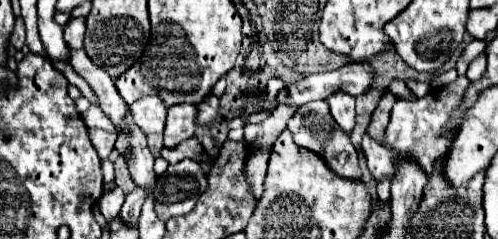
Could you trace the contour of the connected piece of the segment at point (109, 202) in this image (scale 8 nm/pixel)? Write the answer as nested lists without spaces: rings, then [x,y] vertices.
[[[118,186],[112,192],[104,192],[102,198],[100,198],[100,202],[98,202],[98,206],[100,206],[100,210],[102,210],[102,214],[104,214],[104,218],[108,222],[118,216],[122,204],[124,204],[124,192]]]

